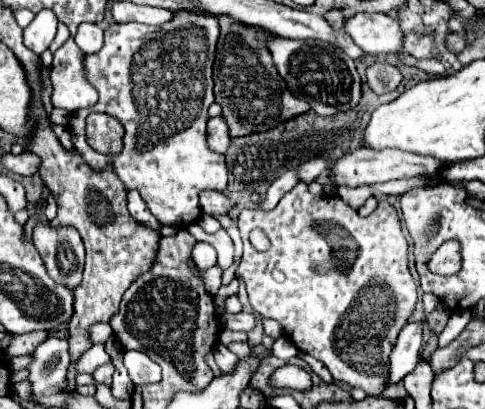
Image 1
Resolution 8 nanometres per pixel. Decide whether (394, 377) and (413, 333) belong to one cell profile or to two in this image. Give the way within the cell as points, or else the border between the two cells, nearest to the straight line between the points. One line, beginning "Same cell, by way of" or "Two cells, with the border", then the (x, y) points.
Same cell, by way of (400, 353)

